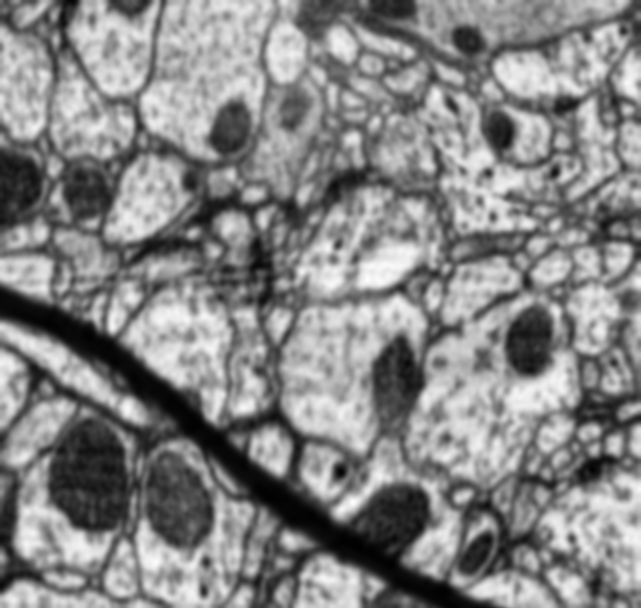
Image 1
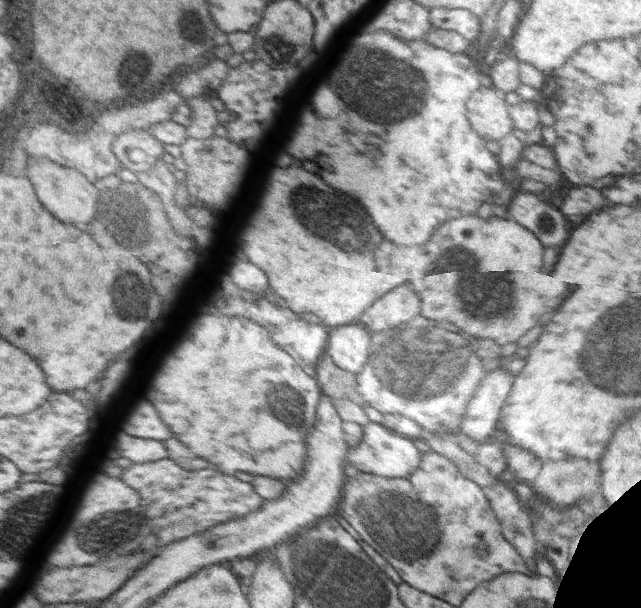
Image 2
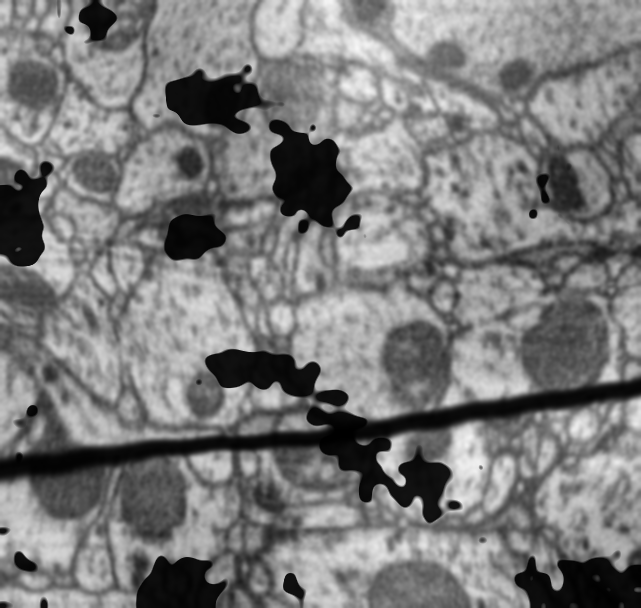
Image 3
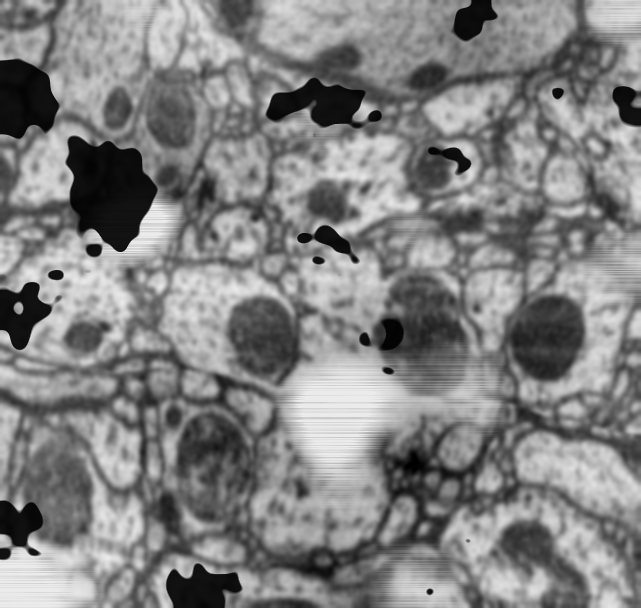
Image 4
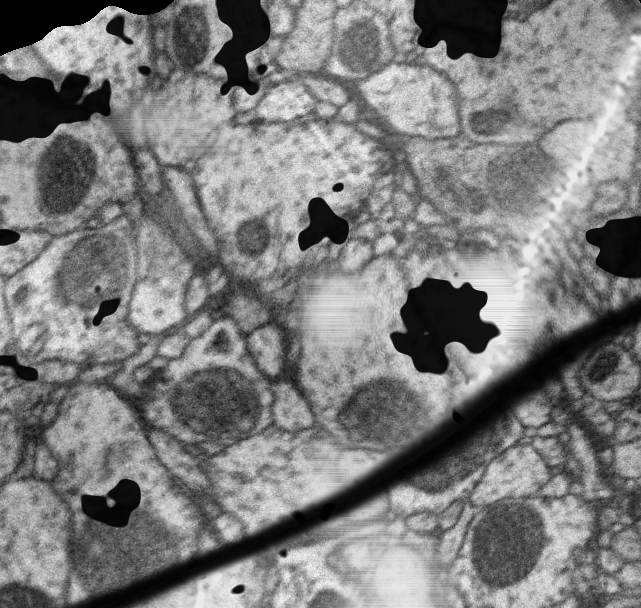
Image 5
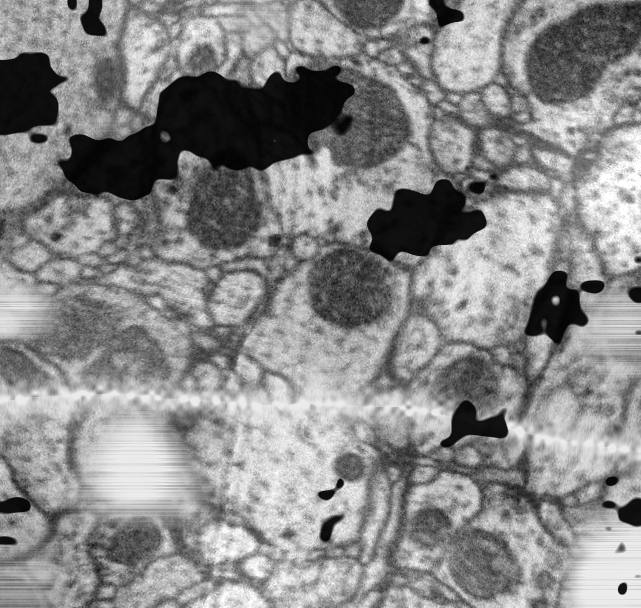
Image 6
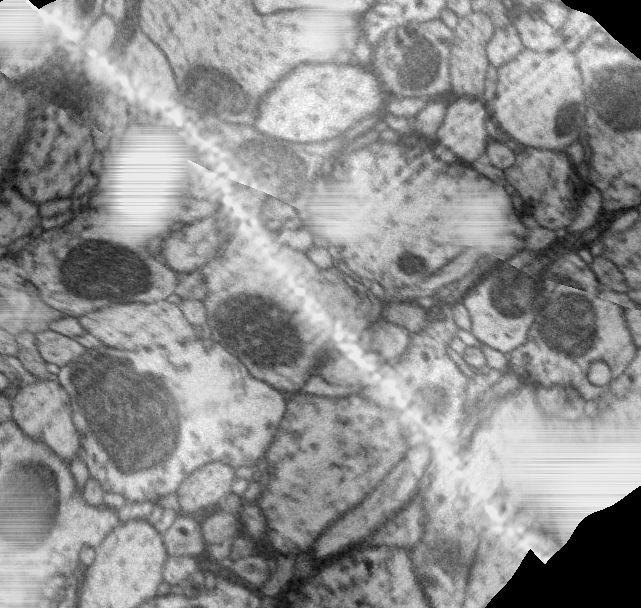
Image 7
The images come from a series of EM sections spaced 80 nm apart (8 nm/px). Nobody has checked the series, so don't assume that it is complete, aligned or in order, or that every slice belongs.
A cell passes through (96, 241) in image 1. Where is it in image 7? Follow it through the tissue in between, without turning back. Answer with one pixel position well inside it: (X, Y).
(468, 63)

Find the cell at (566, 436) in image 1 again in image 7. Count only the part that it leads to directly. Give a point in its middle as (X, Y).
(202, 489)

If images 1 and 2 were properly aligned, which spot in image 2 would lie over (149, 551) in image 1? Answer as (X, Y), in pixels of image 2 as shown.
(427, 576)

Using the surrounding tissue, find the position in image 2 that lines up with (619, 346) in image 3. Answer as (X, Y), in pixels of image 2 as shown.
(403, 38)

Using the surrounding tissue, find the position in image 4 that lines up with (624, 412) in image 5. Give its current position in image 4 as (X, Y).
(501, 176)

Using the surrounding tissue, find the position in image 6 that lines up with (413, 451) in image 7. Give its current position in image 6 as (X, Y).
(528, 343)

